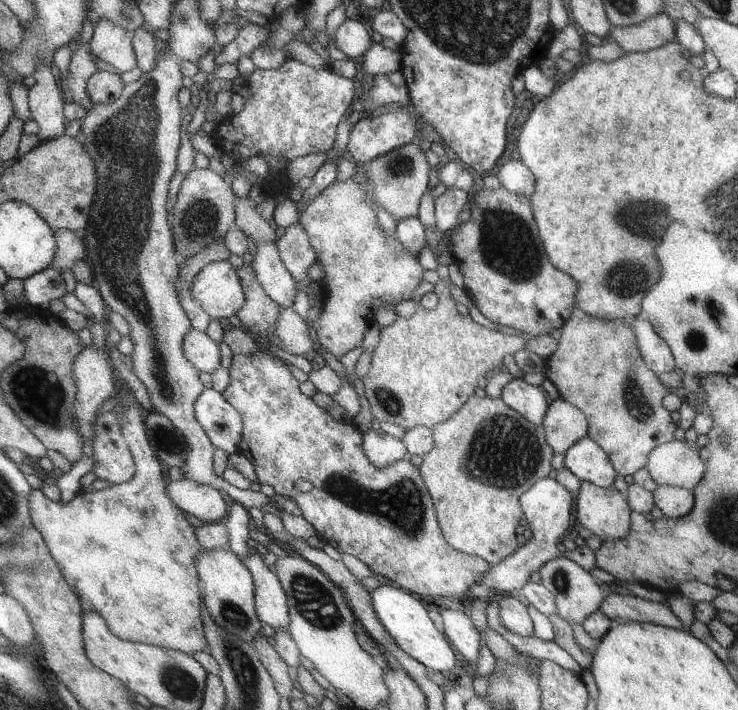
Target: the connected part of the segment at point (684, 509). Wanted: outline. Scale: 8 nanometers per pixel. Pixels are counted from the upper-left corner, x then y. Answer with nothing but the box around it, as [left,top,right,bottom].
[653,485,695,519]

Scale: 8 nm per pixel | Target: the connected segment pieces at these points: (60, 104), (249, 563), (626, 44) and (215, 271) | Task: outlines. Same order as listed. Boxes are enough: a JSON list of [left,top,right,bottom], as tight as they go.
[[29,66,66,141],[238,549,290,630],[607,12,676,52],[192,259,244,319]]

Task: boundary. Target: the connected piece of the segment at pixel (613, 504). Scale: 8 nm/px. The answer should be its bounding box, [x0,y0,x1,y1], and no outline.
[576,481,630,541]

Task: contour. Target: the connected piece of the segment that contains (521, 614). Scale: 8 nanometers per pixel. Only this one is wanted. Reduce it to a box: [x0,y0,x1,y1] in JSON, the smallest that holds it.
[498,594,534,638]

